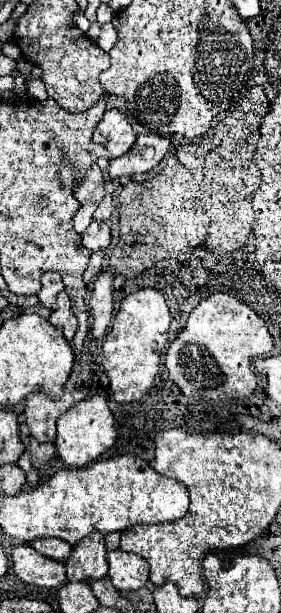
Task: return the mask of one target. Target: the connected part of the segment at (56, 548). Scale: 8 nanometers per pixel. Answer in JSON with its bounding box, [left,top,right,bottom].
[30,539,72,563]

